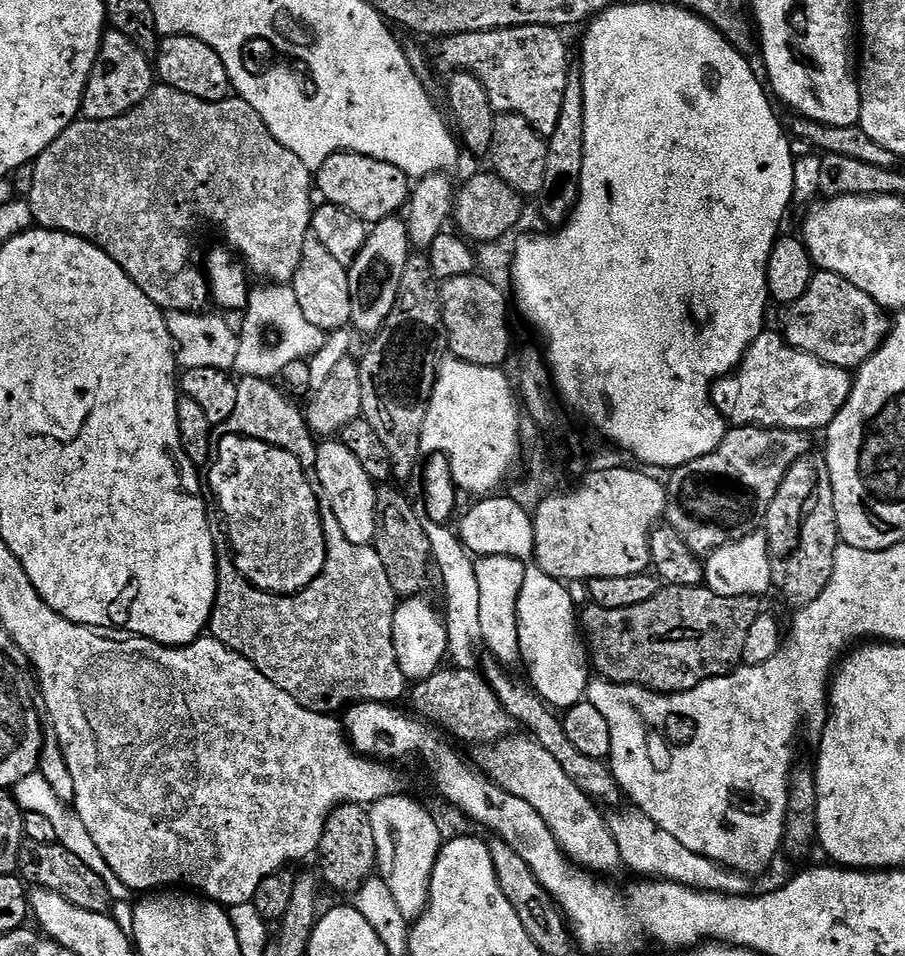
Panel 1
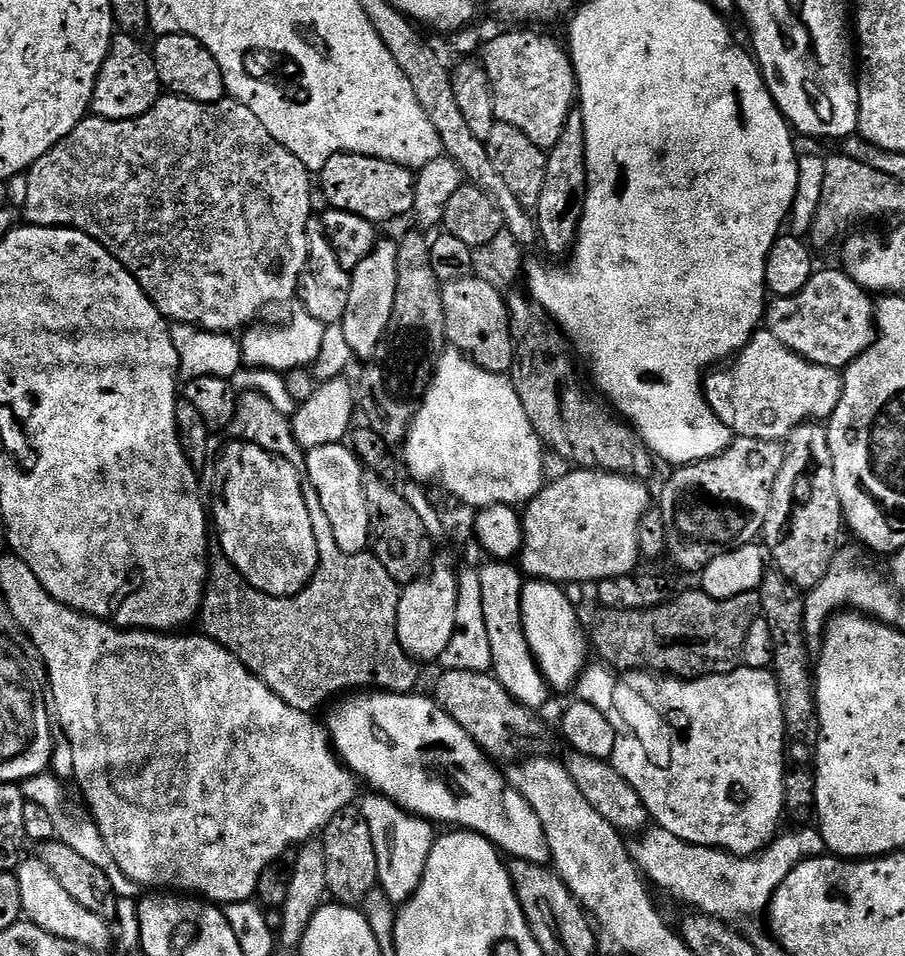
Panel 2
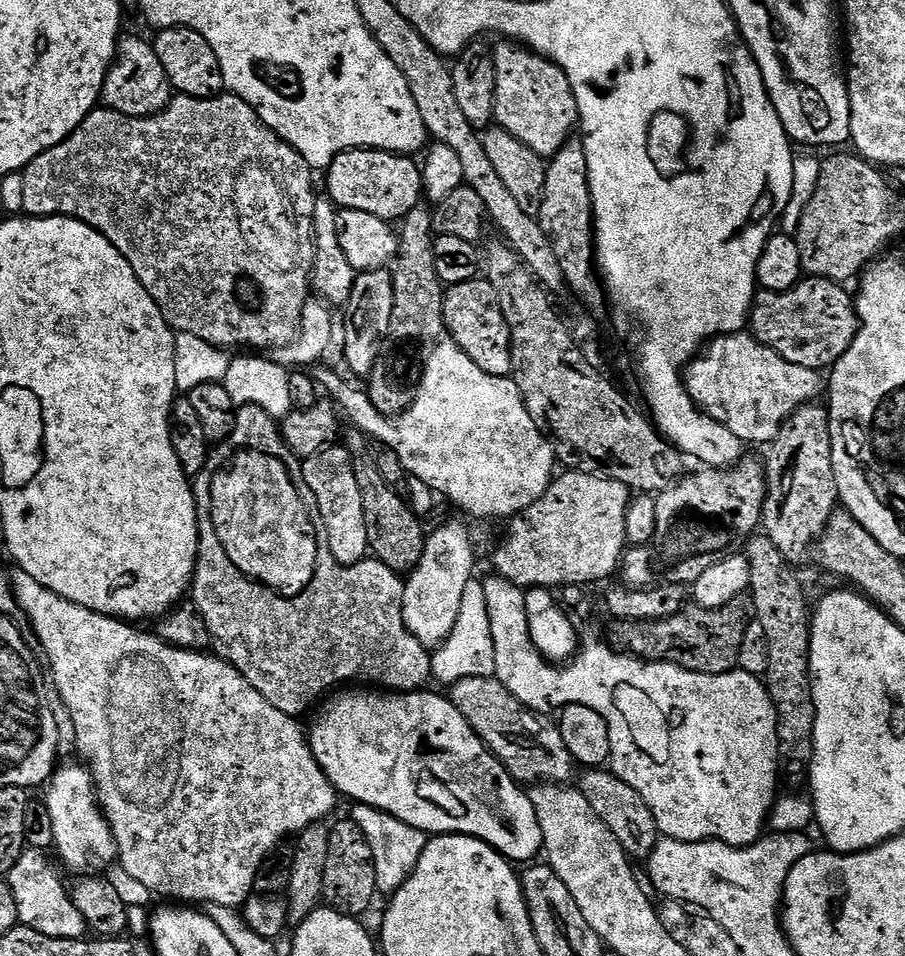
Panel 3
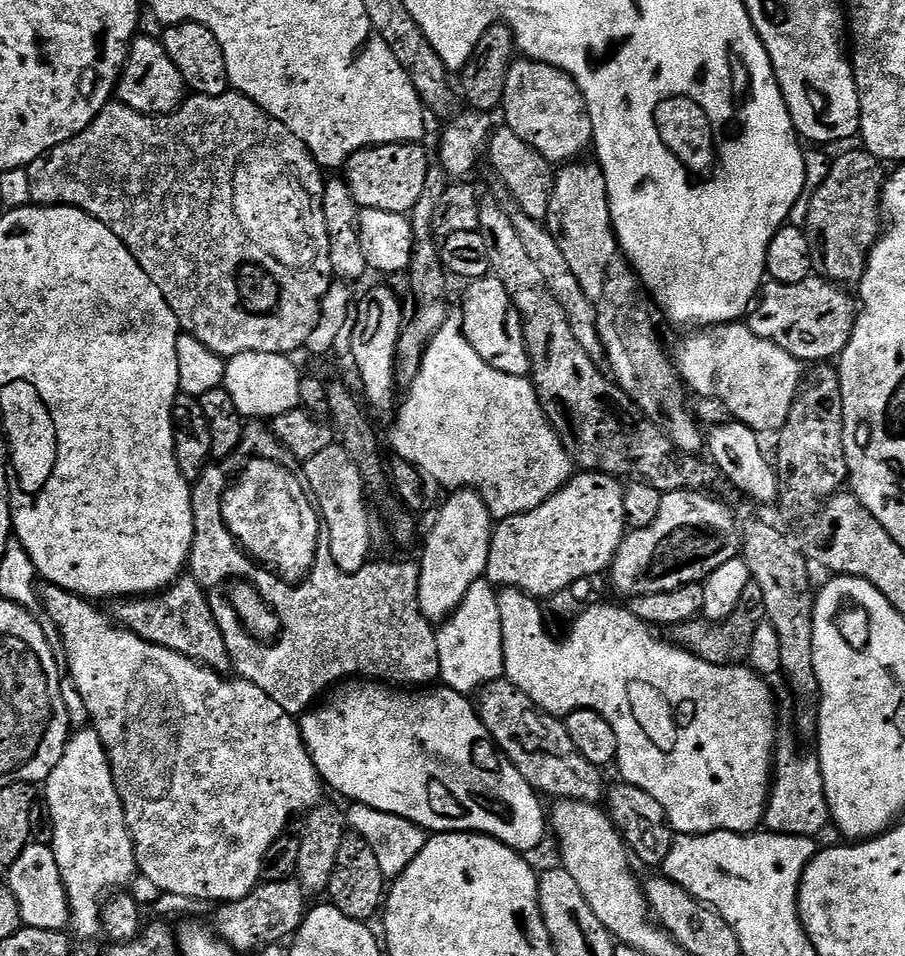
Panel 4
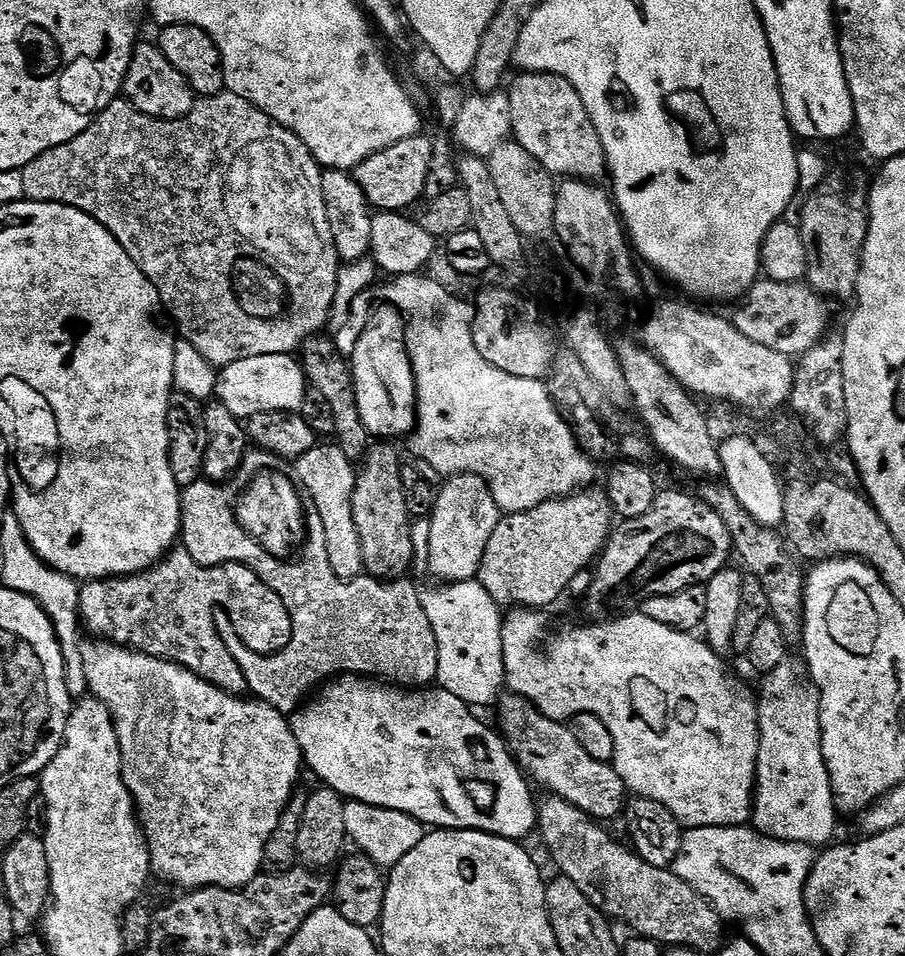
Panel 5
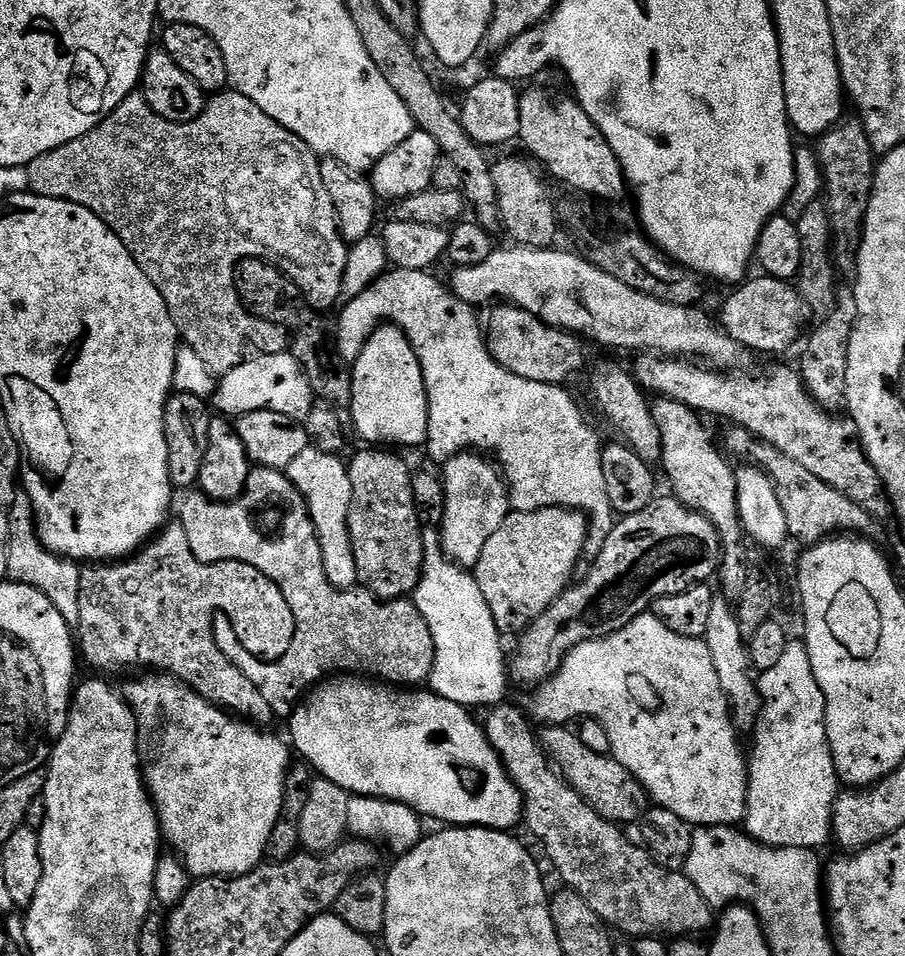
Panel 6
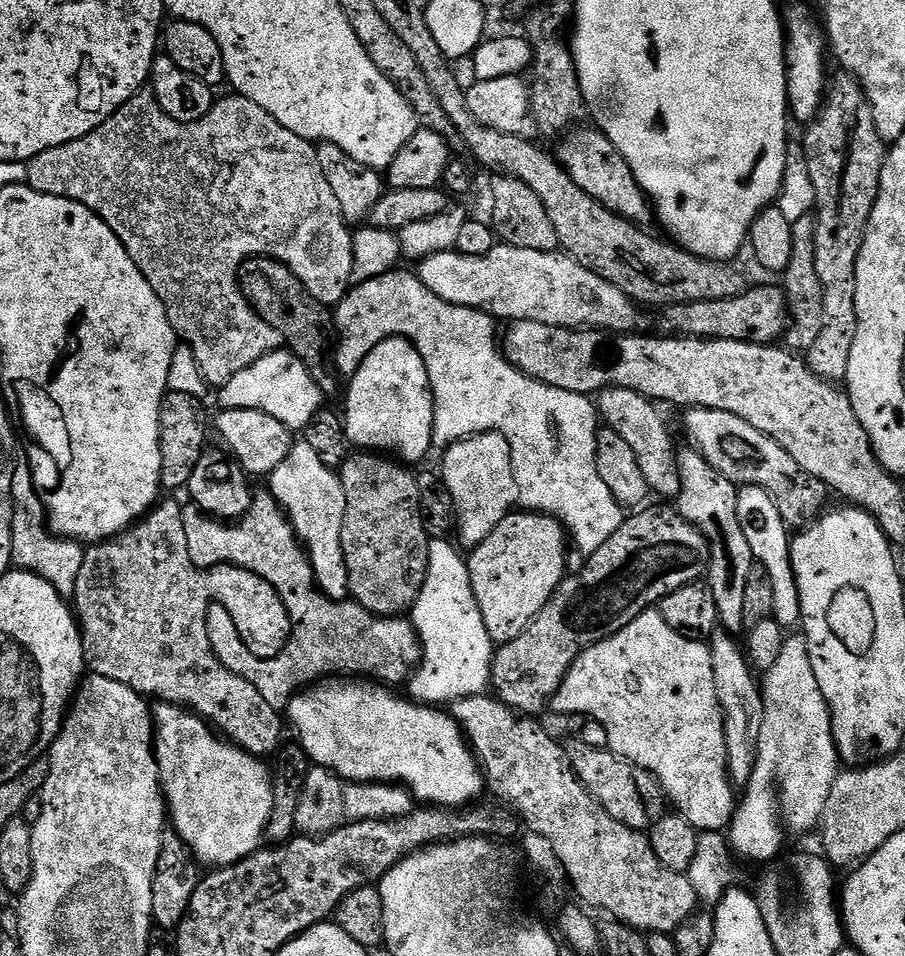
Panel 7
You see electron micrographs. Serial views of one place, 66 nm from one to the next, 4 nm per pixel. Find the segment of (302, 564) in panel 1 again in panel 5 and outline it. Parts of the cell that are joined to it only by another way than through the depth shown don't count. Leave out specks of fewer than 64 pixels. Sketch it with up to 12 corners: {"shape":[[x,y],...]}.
{"shape":[[265,470],[238,496],[242,530],[288,558],[306,540],[301,489]]}

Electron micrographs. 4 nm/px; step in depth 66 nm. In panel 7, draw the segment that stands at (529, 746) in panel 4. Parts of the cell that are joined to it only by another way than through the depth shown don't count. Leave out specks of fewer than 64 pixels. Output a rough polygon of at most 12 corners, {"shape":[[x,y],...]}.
{"shape":[[580,738],[568,761],[606,814],[637,830],[666,815],[652,773]]}

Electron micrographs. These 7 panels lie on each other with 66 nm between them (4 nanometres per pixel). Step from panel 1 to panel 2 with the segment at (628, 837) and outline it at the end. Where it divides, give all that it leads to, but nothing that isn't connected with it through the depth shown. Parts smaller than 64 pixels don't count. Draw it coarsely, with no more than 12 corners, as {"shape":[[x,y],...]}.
{"shape":[[652,826],[631,845],[653,885],[706,916],[748,920],[801,860],[819,830],[734,856]]}

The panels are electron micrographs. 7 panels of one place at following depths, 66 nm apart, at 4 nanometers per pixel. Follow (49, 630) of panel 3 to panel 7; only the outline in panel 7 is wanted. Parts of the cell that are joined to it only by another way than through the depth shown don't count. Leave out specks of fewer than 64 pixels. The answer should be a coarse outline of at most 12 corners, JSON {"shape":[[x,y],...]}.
{"shape":[[177,704],[154,708],[166,816],[209,869],[259,852],[274,781]]}

